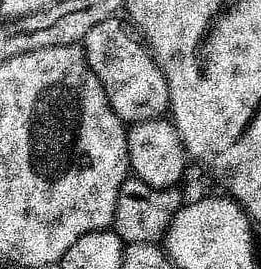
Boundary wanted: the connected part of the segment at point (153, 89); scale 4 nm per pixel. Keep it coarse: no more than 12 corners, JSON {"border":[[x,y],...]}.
{"border":[[125,18],[88,33],[92,73],[123,123],[171,114],[163,64]]}

